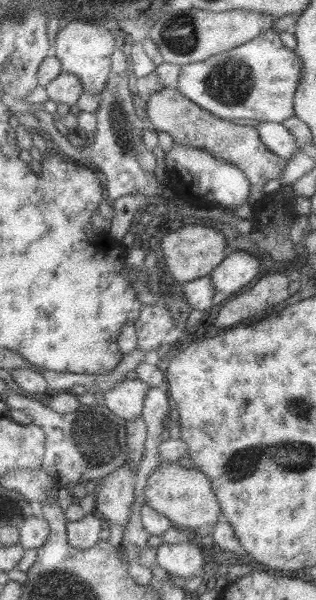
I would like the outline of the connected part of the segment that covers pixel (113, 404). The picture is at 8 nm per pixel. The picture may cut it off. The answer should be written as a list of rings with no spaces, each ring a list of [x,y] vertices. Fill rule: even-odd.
[[[125,380],[104,393],[105,408],[125,421],[139,418],[149,386],[141,380]]]

